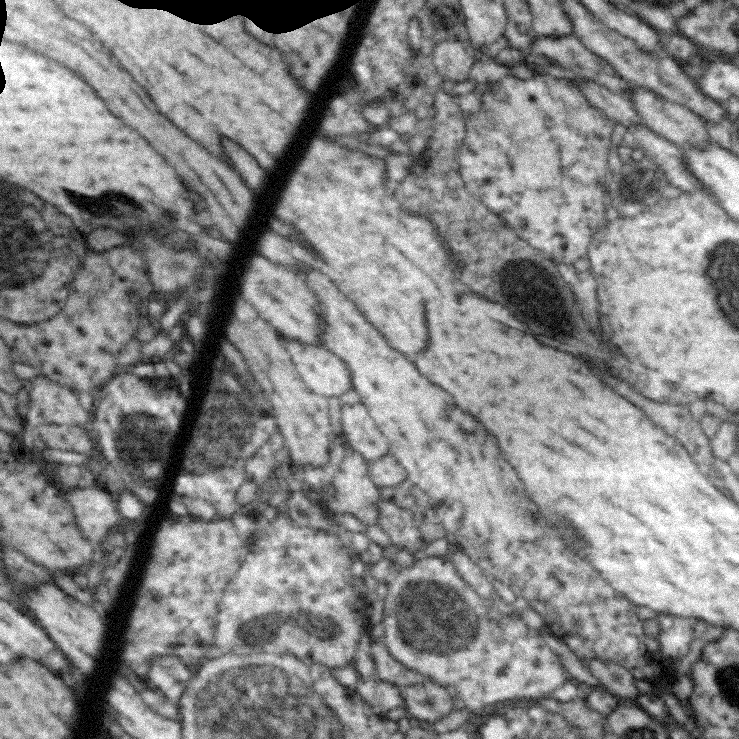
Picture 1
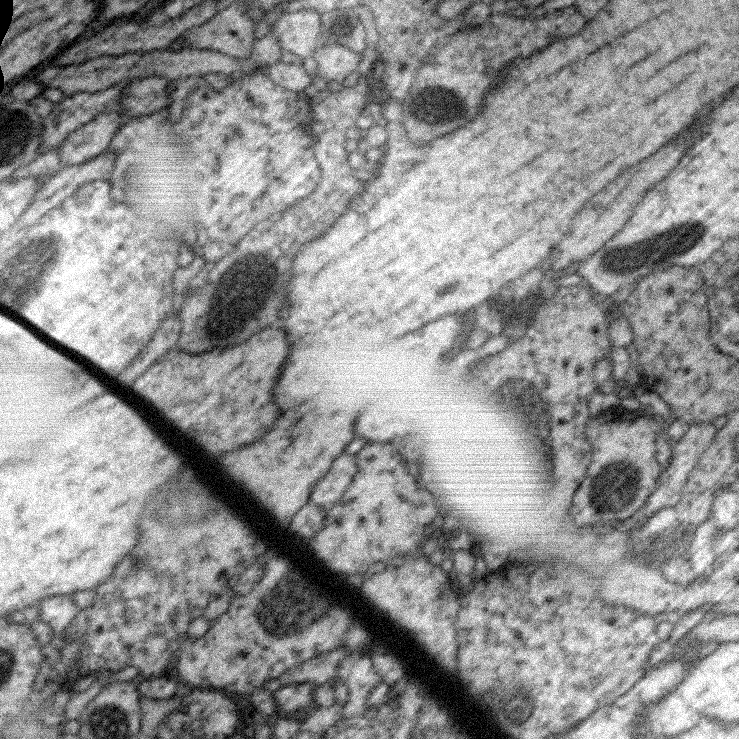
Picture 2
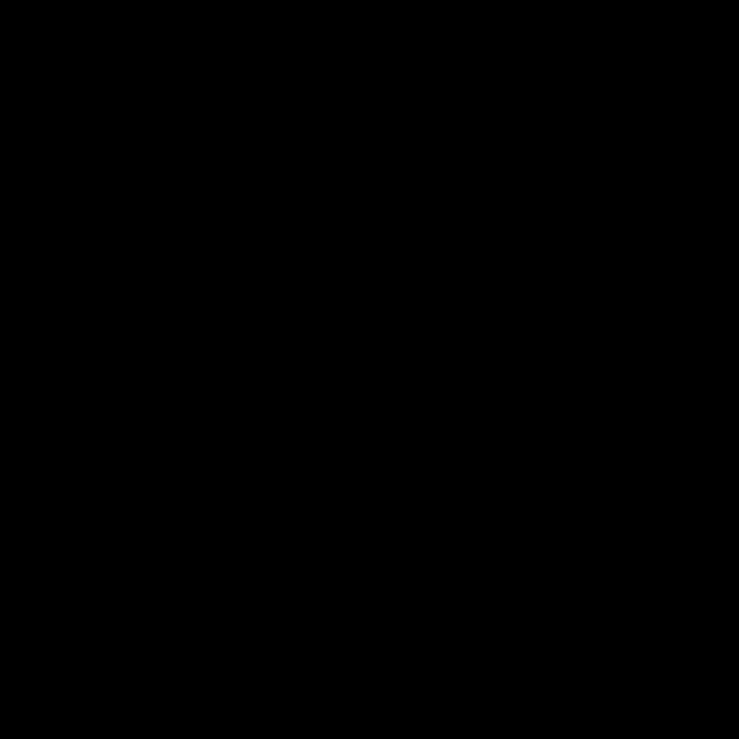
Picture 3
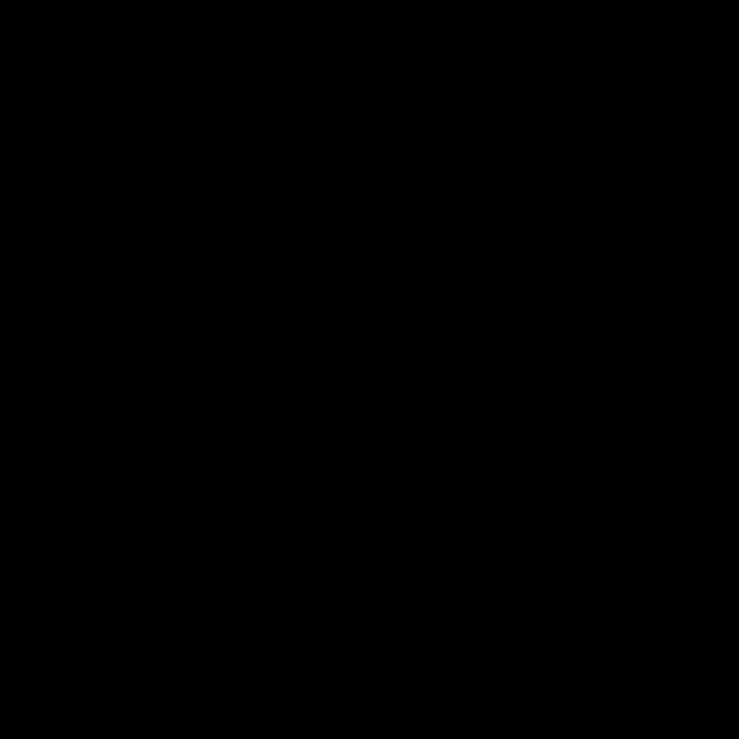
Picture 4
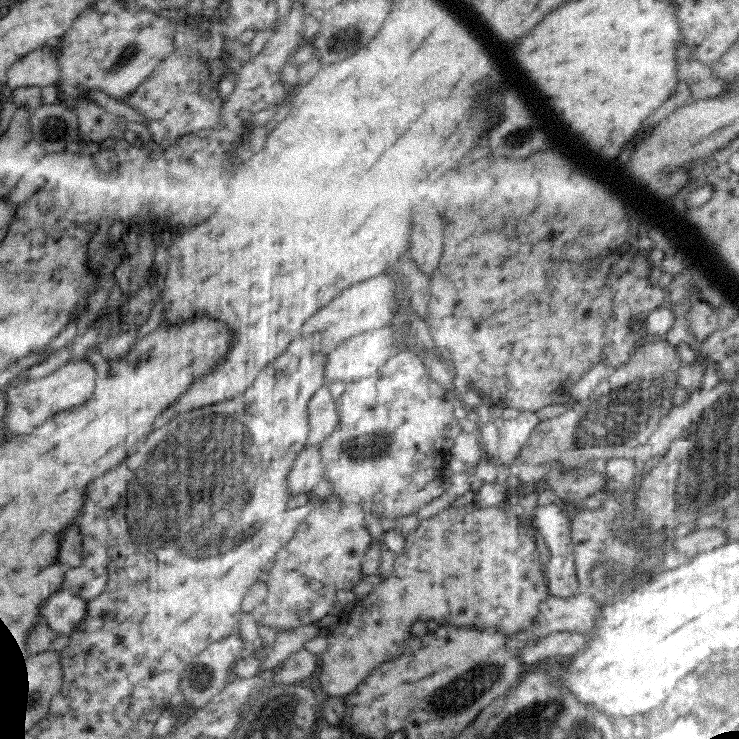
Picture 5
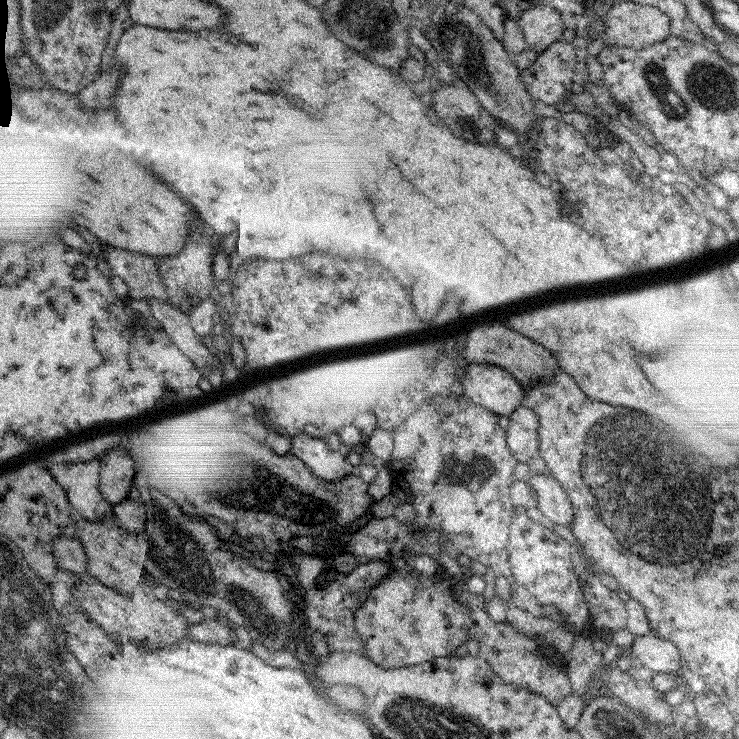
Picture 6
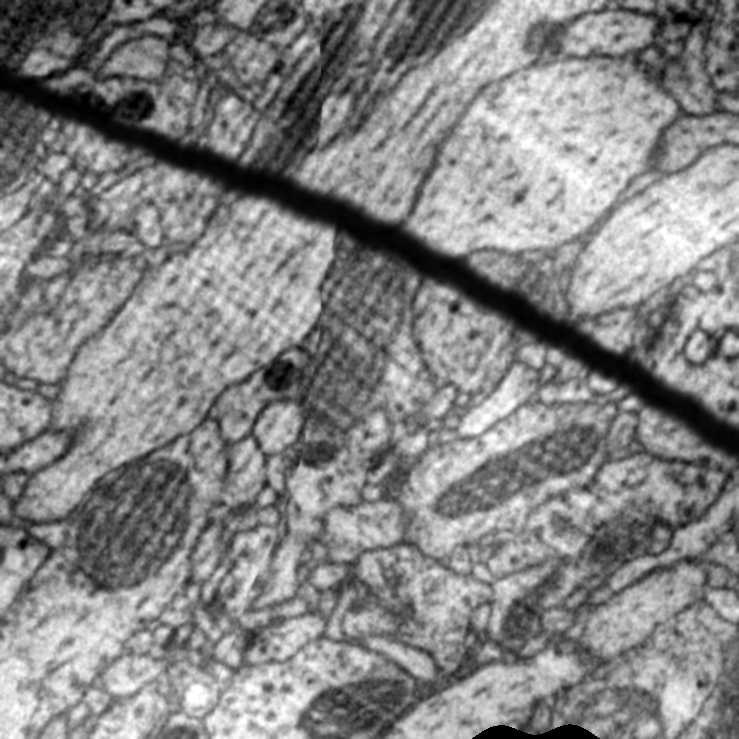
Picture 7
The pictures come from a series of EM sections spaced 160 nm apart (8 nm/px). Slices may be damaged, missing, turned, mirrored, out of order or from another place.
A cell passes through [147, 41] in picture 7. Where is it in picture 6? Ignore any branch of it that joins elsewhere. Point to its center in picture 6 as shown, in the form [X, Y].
[630, 25]

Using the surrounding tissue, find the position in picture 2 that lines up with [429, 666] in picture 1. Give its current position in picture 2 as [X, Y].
[317, 653]

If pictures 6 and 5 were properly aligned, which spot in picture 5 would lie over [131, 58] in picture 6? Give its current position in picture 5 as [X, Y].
[631, 25]

